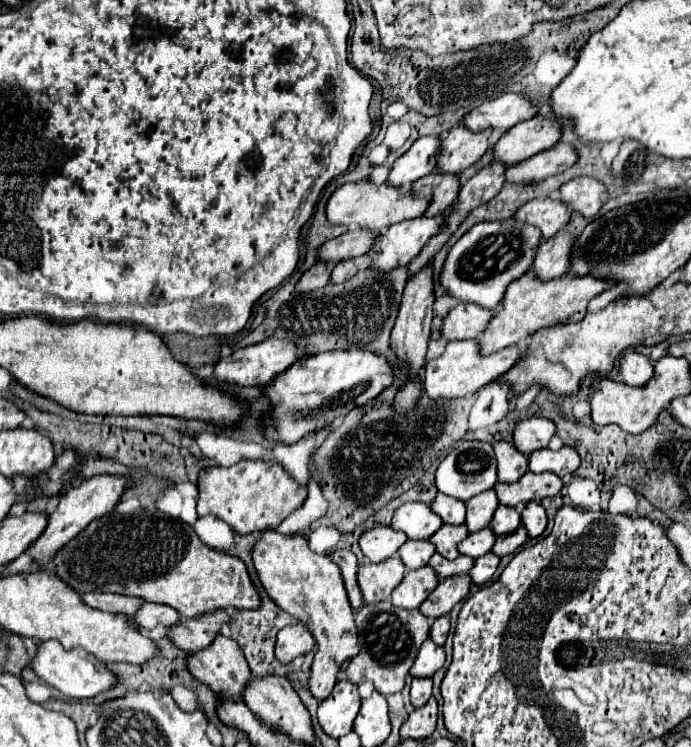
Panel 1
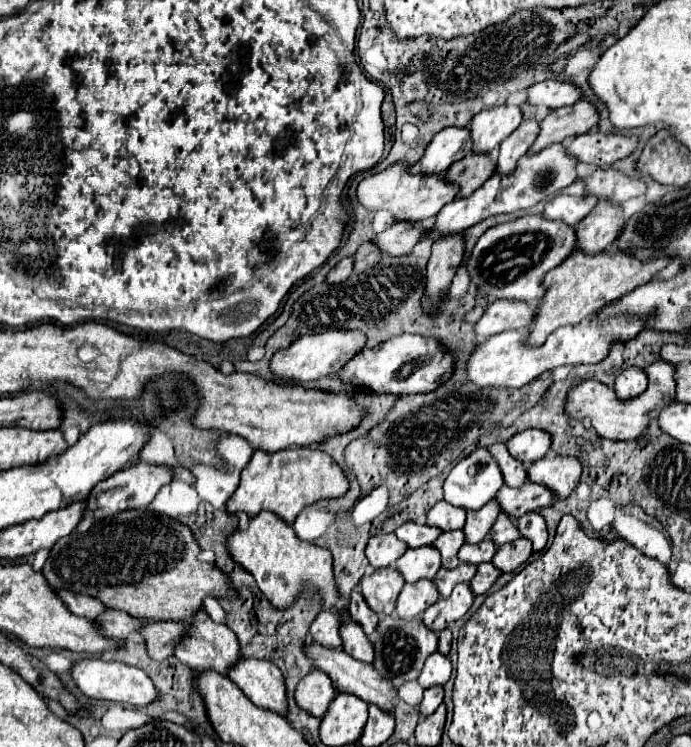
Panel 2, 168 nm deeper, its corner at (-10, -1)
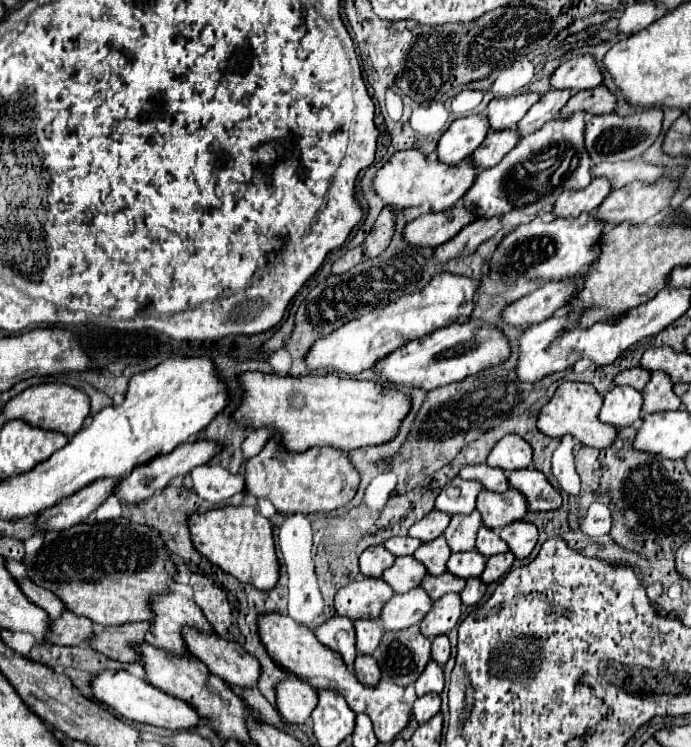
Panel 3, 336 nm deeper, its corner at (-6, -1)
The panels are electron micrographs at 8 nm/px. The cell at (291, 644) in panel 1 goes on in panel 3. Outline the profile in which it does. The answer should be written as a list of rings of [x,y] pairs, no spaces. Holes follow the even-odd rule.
[[[334,615],[326,623],[318,625],[314,629],[314,635],[318,637],[320,643],[328,645],[330,649],[338,651],[342,659],[352,665],[356,657],[356,637],[354,637],[354,627],[348,617]]]

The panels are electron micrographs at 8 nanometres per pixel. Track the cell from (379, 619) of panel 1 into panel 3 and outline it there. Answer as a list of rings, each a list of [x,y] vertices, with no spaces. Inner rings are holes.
[[[418,625],[402,631],[384,631],[374,653],[382,679],[390,679],[402,687],[412,685],[430,659],[430,645],[432,641],[420,633]]]

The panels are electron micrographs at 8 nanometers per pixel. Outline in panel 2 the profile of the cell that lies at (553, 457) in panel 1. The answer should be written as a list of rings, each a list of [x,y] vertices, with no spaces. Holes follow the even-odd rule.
[[[548,453],[546,457],[530,465],[526,475],[532,483],[550,489],[558,501],[564,501],[578,485],[580,473],[582,473],[582,465],[576,457],[562,457]]]

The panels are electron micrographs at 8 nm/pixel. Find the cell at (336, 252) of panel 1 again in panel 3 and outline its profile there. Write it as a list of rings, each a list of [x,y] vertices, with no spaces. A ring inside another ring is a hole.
[[[456,203],[442,213],[426,213],[406,223],[402,237],[404,243],[412,247],[438,247],[472,221],[474,217],[468,211],[462,211],[462,203]]]

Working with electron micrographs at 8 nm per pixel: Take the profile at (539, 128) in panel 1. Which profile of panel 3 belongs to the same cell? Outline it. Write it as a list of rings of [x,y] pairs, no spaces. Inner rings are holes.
[[[600,85],[596,89],[572,95],[566,107],[560,111],[560,119],[572,117],[578,111],[588,115],[606,115],[614,111],[614,105],[616,105],[616,97],[606,87]]]

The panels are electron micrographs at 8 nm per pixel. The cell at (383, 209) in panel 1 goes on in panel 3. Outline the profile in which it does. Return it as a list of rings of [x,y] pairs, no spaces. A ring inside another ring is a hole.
[[[396,151],[382,169],[378,169],[372,187],[376,195],[384,201],[388,207],[420,207],[430,205],[432,211],[446,211],[450,209],[474,183],[476,179],[476,167],[472,161],[462,161],[458,165],[446,165],[438,163],[436,159],[424,157],[420,151]]]

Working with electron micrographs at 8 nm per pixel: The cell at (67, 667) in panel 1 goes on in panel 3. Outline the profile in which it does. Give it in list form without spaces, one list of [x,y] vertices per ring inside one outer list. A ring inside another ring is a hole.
[[[122,669],[100,671],[98,675],[92,677],[90,689],[100,703],[116,709],[116,713],[120,713],[122,717],[138,721],[138,723],[148,723],[148,725],[166,727],[166,729],[176,731],[176,729],[190,729],[200,721],[198,713],[186,701],[180,701],[180,699],[152,687],[144,679],[138,679],[138,677],[134,677],[134,675],[130,675],[128,671],[122,671]]]

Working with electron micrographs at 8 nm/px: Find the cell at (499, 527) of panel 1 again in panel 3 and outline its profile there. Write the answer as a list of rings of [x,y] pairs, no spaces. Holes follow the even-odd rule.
[[[482,525],[478,531],[478,537],[476,537],[476,549],[484,557],[490,557],[496,553],[506,553],[508,545],[506,545],[506,541],[502,541],[502,537],[498,533],[494,533],[494,529],[488,529],[486,525]]]

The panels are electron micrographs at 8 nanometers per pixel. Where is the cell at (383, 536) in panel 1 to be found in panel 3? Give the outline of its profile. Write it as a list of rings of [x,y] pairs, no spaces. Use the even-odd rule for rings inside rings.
[[[384,545],[368,547],[360,555],[360,571],[368,577],[380,577],[394,563],[394,559],[396,557]]]

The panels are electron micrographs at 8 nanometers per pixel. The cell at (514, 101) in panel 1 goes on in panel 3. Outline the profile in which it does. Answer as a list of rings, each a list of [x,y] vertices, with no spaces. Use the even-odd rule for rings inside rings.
[[[578,55],[562,63],[550,77],[552,89],[570,89],[572,93],[594,89],[602,83],[602,73],[590,55]]]

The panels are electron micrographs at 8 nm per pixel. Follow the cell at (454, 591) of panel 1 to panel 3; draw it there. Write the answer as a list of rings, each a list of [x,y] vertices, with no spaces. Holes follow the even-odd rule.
[[[446,593],[444,597],[436,599],[428,615],[420,621],[420,631],[426,637],[436,637],[448,633],[460,619],[462,601],[458,593]]]

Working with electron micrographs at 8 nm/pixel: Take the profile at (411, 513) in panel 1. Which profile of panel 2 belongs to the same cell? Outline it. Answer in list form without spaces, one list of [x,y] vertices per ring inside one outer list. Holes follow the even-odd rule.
[[[404,523],[404,525],[400,525],[394,533],[396,533],[396,537],[402,539],[410,549],[418,549],[418,547],[432,545],[432,541],[434,541],[442,531],[436,529],[436,527],[428,527],[428,525]]]

